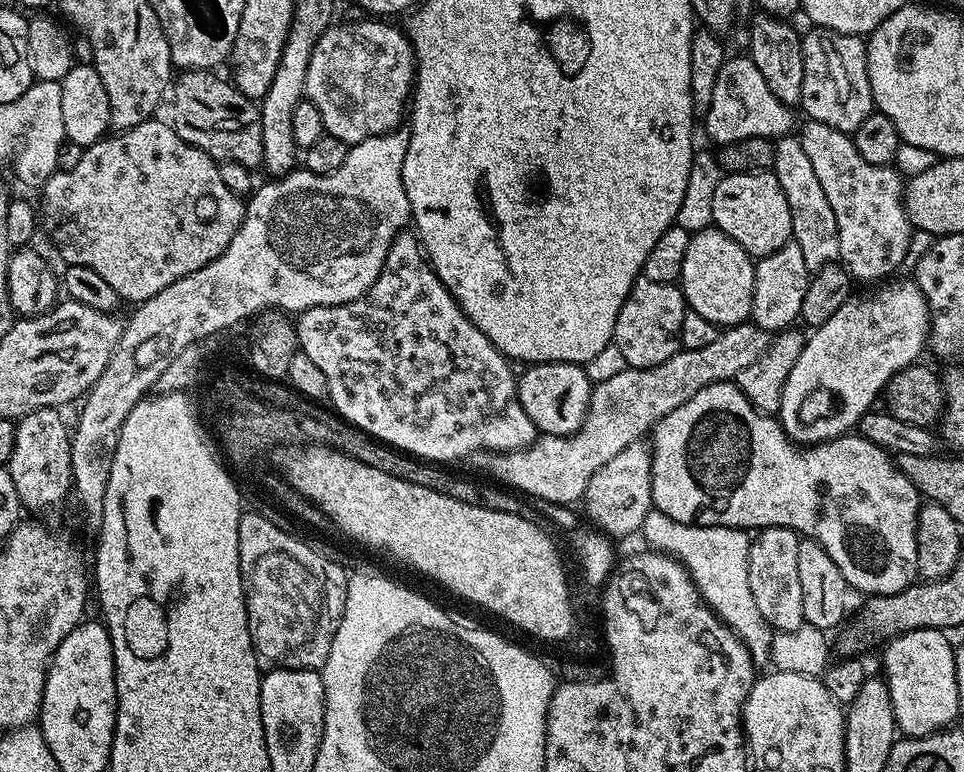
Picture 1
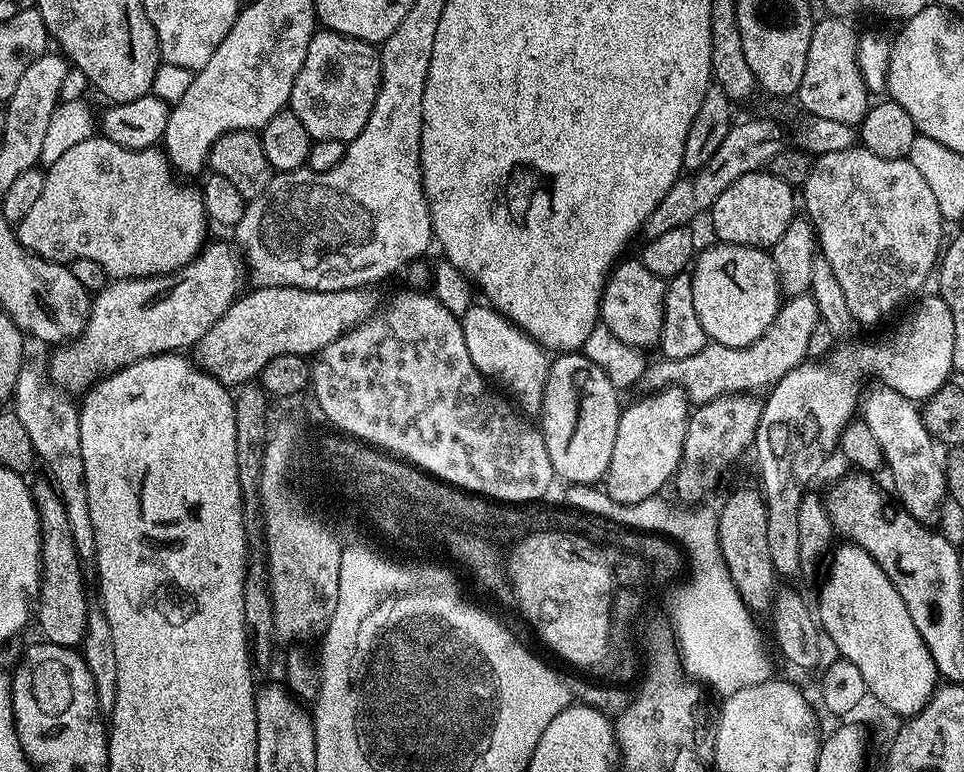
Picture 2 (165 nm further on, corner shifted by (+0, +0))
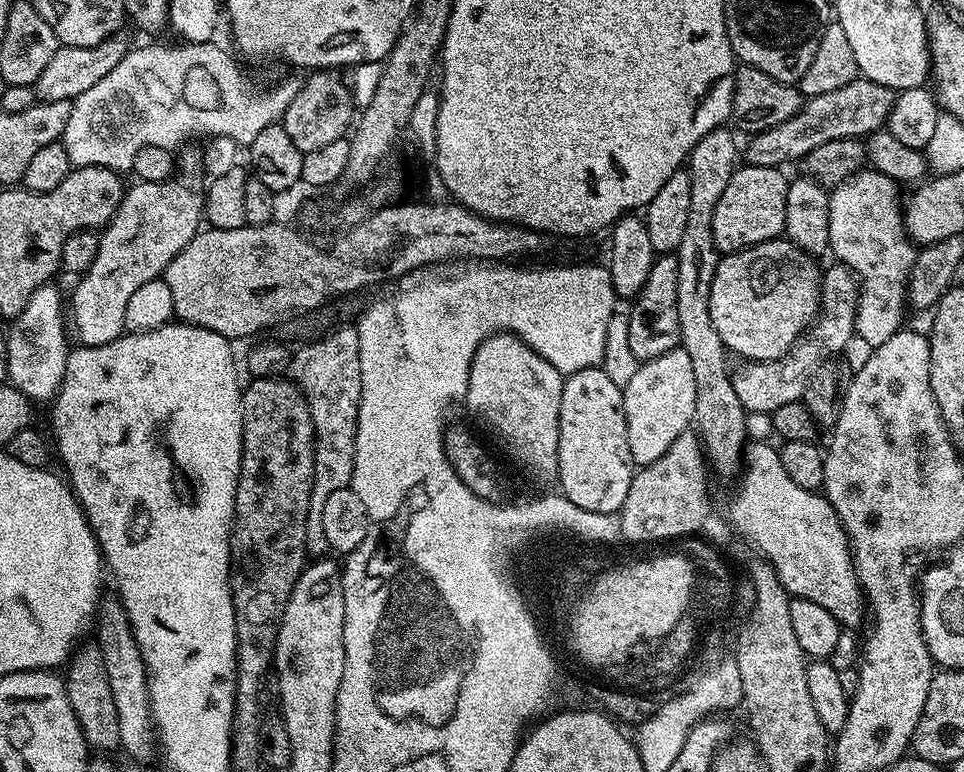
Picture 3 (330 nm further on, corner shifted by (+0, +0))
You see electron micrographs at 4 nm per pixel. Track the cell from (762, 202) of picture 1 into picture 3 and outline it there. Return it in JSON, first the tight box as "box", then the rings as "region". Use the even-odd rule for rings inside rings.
{"box":[714,163,789,253],"region":[[[745,163],[733,172],[726,191],[714,206],[714,242],[717,253],[741,252],[767,240],[775,240],[783,233],[786,222],[786,190],[789,177],[784,177],[779,167]]]}

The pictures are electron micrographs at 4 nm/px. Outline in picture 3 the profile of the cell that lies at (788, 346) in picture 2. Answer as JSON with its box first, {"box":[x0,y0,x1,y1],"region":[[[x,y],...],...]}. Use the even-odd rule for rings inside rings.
{"box":[732,262,860,414],"region":[[[832,262],[827,269],[823,269],[820,278],[820,306],[818,315],[811,321],[810,327],[801,335],[800,339],[792,345],[792,348],[784,356],[777,360],[754,360],[741,363],[740,369],[732,372],[732,385],[738,394],[738,402],[742,402],[745,412],[755,414],[764,412],[770,414],[778,410],[778,406],[786,406],[786,402],[795,400],[803,401],[804,391],[807,388],[808,380],[821,363],[826,360],[839,357],[840,351],[854,340],[855,333],[855,312],[860,296],[860,282],[858,277],[846,265],[839,262]]]}

